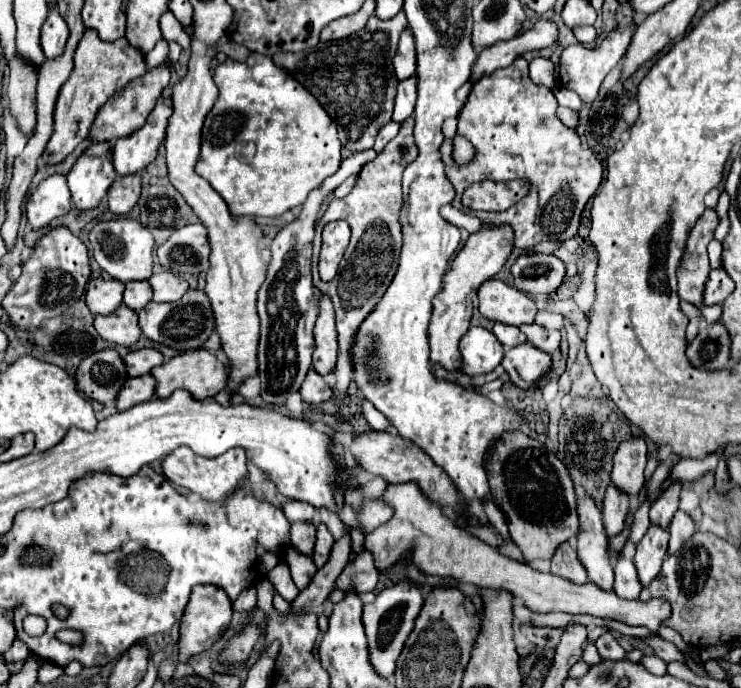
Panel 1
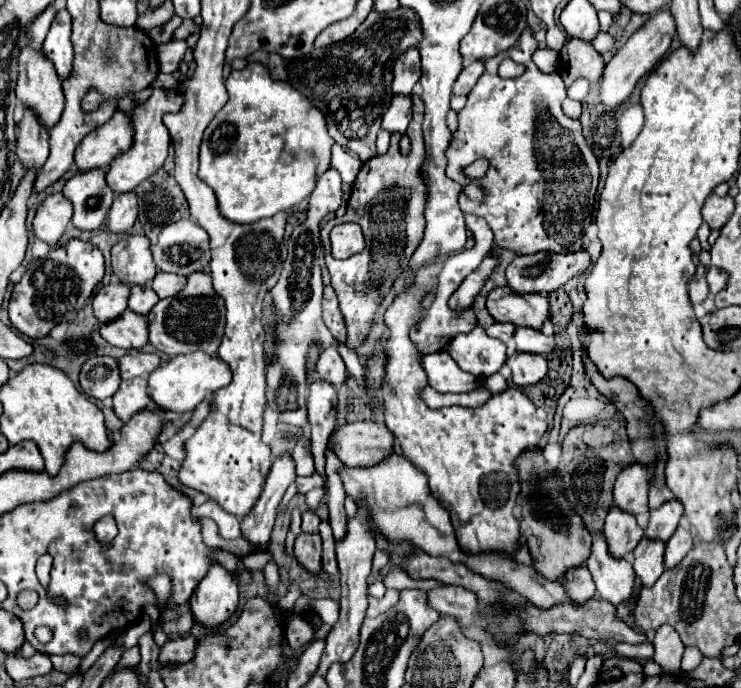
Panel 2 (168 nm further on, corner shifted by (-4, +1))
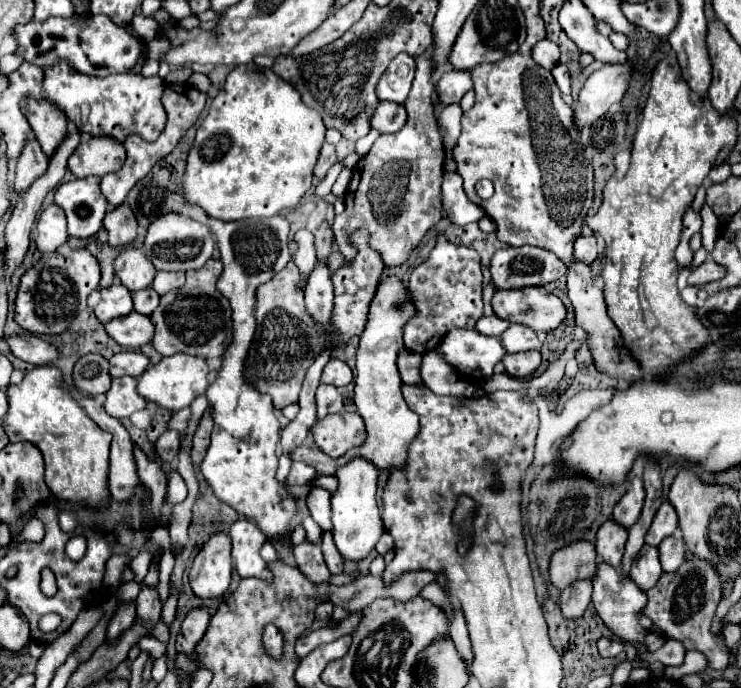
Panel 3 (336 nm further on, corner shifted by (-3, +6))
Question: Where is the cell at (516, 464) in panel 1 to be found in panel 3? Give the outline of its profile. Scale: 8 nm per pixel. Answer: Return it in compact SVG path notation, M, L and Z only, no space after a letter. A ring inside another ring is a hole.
M575 541L551 557L551 583L563 591L577 579L593 579L597 571L597 553L593 543Z

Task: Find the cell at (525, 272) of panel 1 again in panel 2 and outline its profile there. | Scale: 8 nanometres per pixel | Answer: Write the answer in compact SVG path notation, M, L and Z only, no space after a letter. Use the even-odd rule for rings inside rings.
M538 252L532 256L516 256L506 270L508 284L520 292L550 294L564 286L570 278L582 274L590 266L590 258L584 252L576 254L548 254Z

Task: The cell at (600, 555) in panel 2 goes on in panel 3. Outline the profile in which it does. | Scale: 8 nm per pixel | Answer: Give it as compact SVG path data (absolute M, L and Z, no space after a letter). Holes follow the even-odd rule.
M599 563L595 581L593 581L593 605L597 609L597 615L603 619L603 623L623 641L639 641L647 645L649 651L657 651L661 645L665 645L667 635L657 629L649 617L643 615L643 609L647 605L647 595L627 577L623 579L619 571L611 569L611 565Z

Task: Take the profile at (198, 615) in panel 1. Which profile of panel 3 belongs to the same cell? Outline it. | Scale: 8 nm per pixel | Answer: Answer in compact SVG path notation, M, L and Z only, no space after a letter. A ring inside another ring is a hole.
M217 531L201 545L189 571L189 583L197 597L221 597L229 589L231 573L231 537Z

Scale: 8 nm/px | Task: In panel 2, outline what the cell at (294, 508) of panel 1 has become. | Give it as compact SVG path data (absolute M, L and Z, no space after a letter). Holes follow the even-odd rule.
M306 510L306 512L302 514L302 532L314 534L314 532L318 532L318 524L320 524L320 518L316 516L316 512Z

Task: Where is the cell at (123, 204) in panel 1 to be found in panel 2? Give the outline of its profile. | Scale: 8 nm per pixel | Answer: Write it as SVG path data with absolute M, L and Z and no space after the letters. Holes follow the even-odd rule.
M134 192L118 194L114 198L114 204L110 208L108 216L108 228L112 232L130 232L132 224L136 222L138 216L138 200Z

